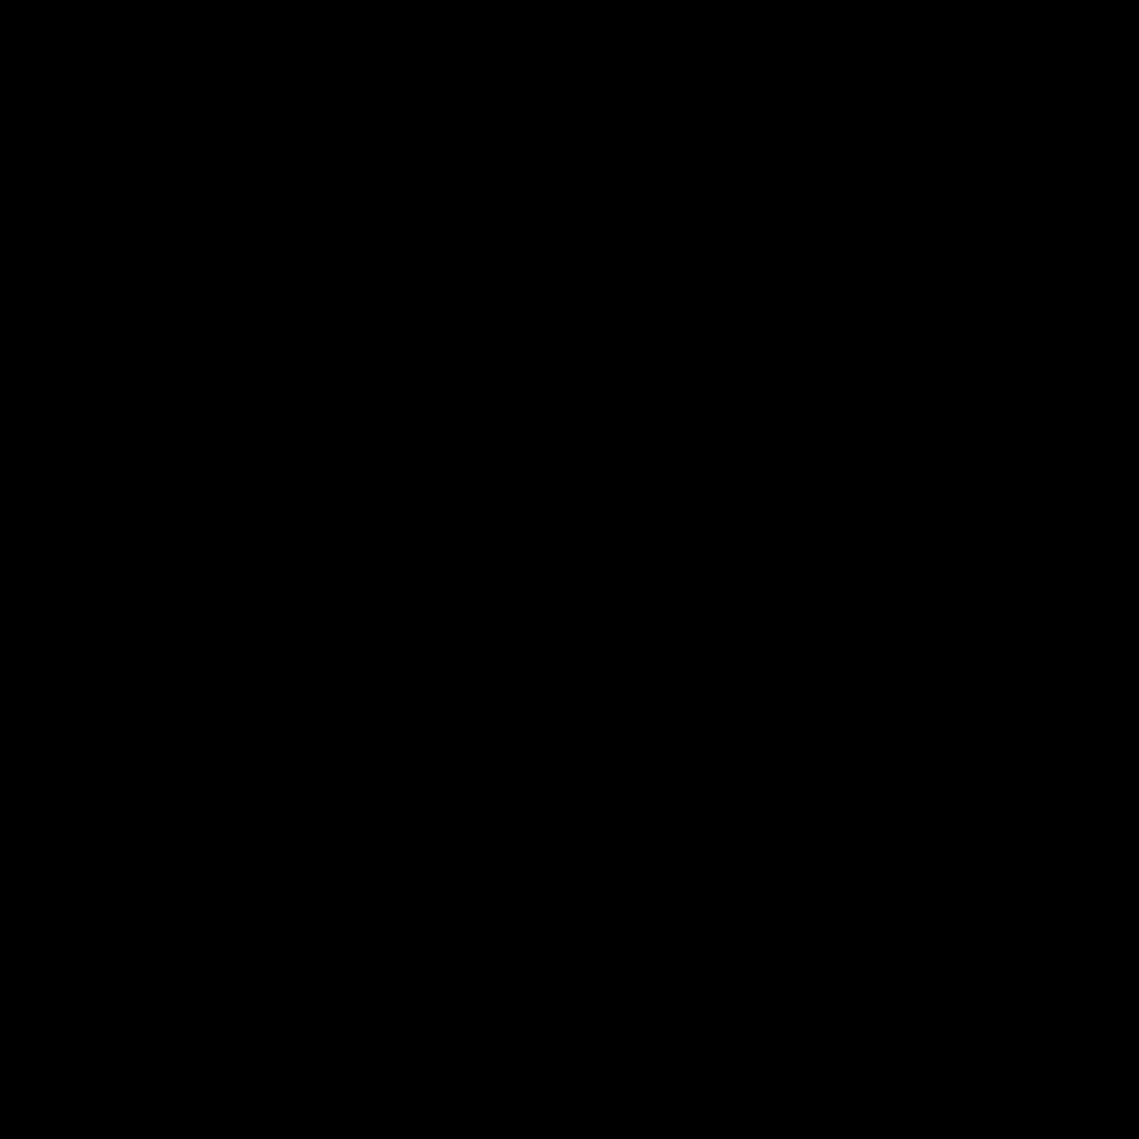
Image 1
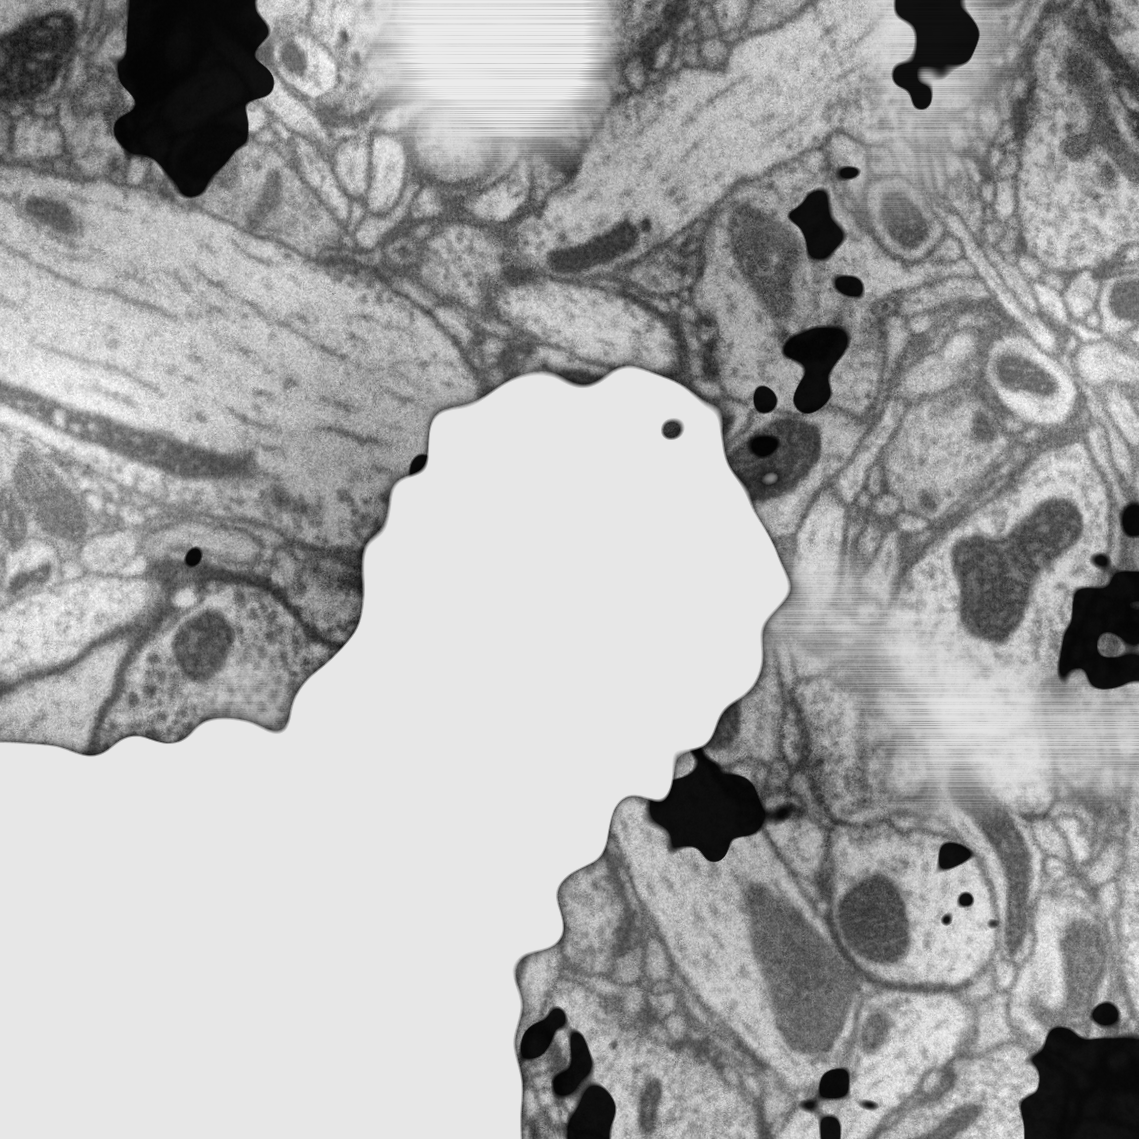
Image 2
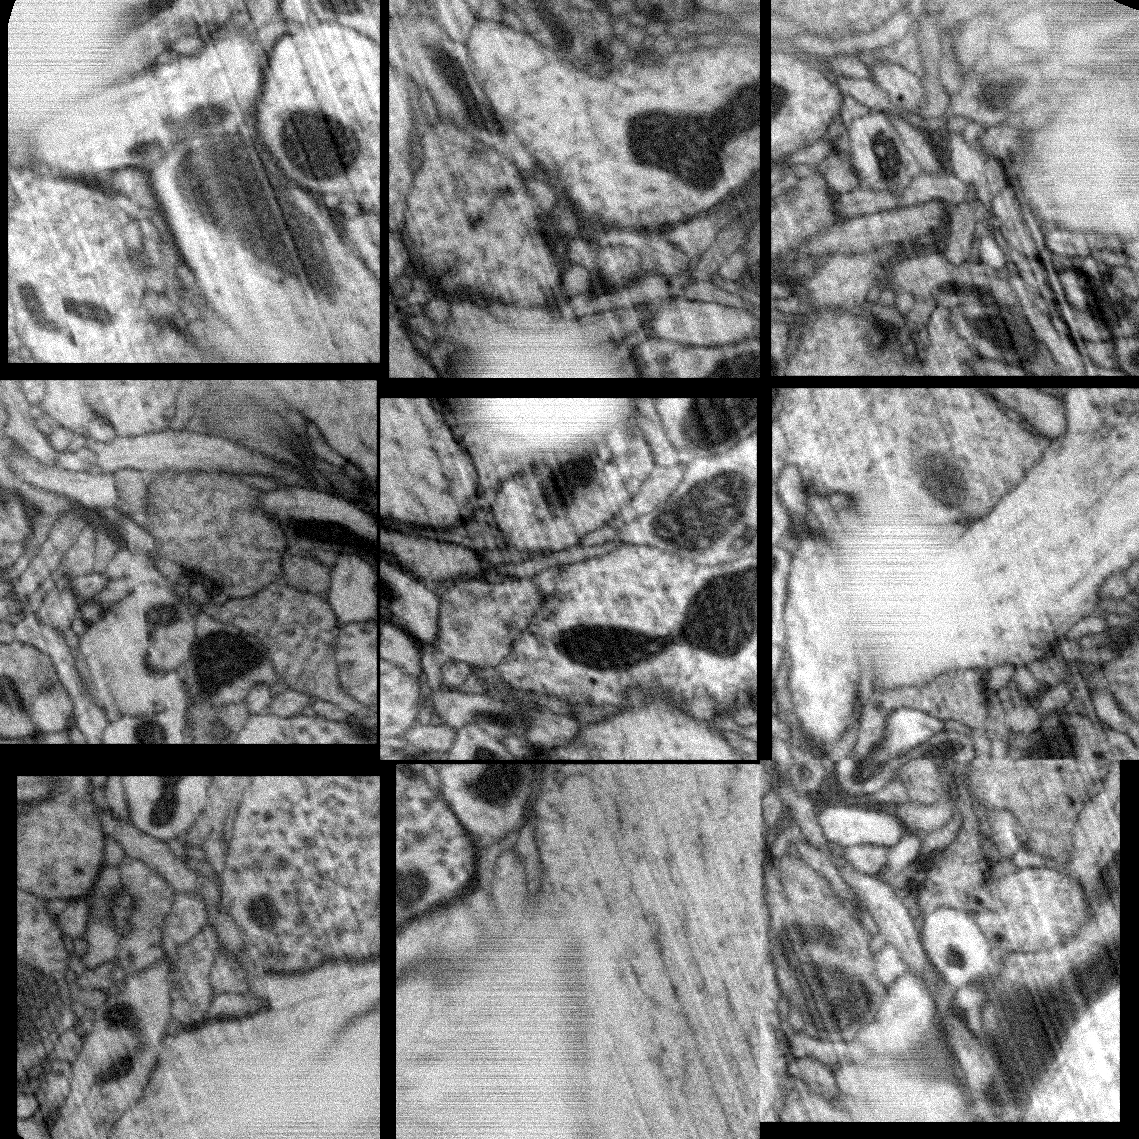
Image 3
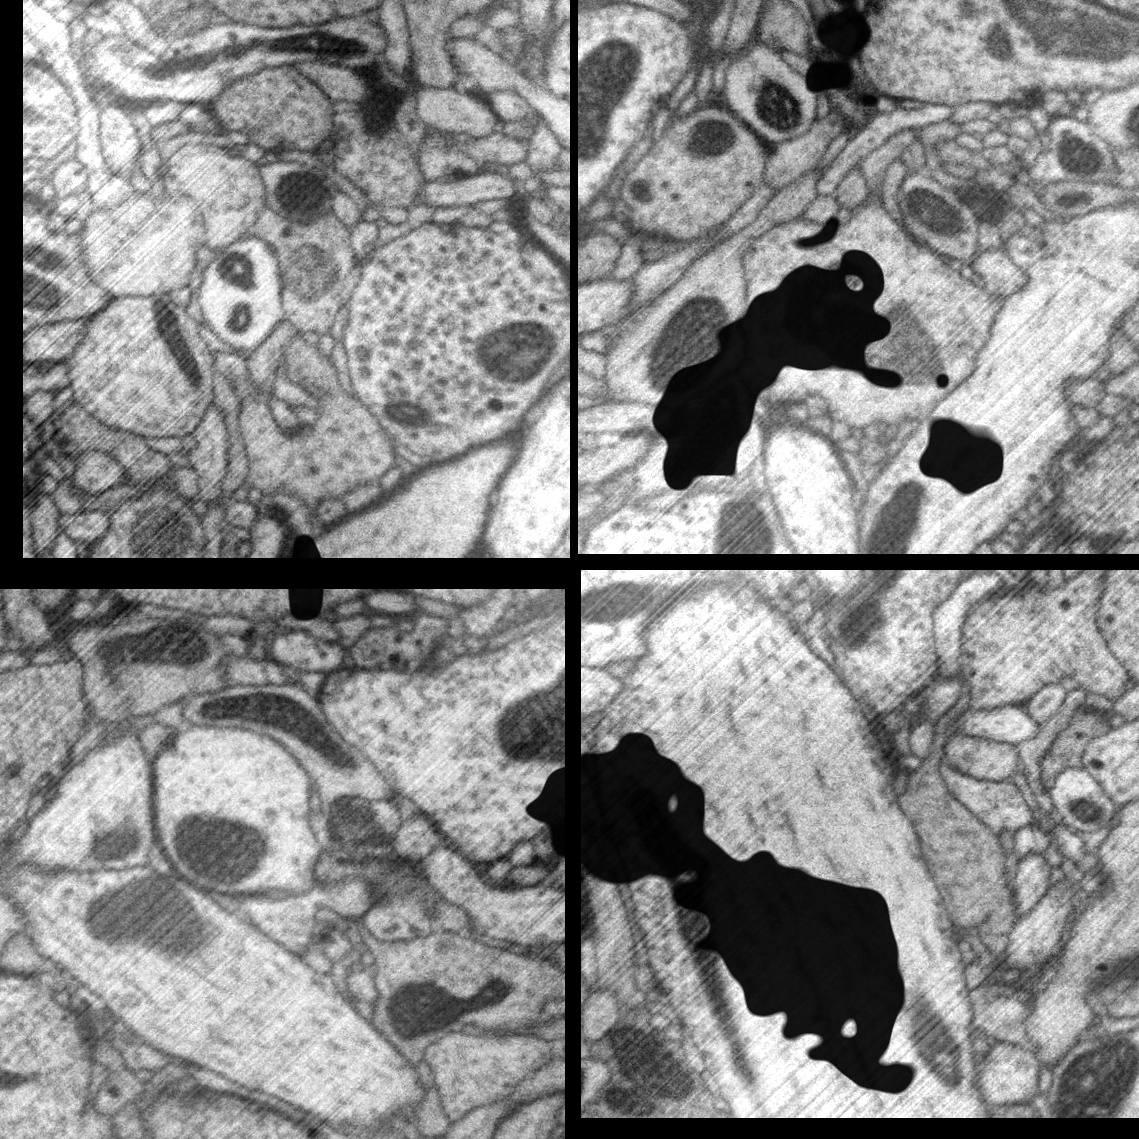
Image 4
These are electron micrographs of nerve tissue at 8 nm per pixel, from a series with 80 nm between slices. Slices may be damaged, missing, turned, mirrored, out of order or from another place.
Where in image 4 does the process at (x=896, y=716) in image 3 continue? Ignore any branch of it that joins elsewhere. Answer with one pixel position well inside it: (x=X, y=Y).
(x=948, y=617)

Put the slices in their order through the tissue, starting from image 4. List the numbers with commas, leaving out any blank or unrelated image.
4, 2, 3

